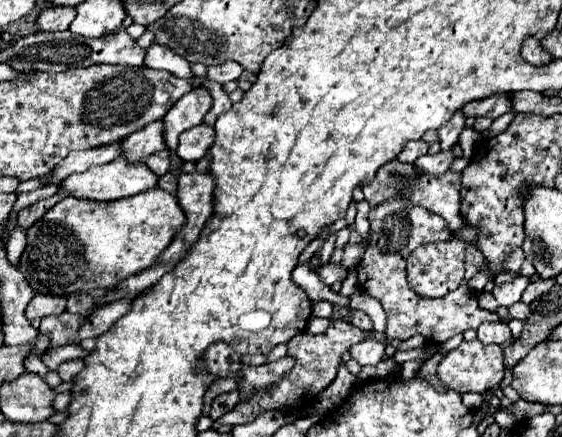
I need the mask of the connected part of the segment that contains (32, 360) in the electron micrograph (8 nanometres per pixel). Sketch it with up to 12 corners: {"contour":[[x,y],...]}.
{"contour":[[35,350],[25,358],[25,370],[45,378],[49,368]]}

